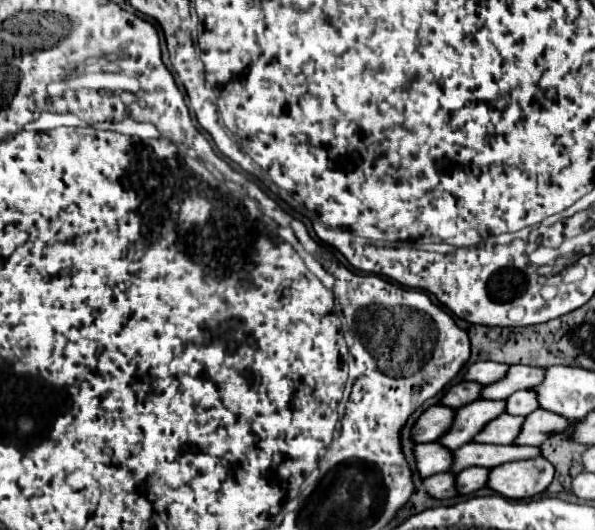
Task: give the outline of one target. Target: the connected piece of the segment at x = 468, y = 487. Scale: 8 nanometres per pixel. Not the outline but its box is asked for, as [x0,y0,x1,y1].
[458,468,490,494]

